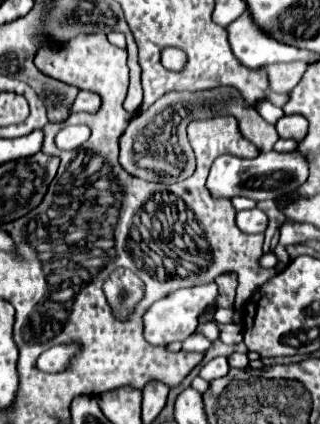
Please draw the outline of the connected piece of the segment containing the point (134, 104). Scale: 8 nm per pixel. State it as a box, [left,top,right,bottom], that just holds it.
[125,35,143,113]

